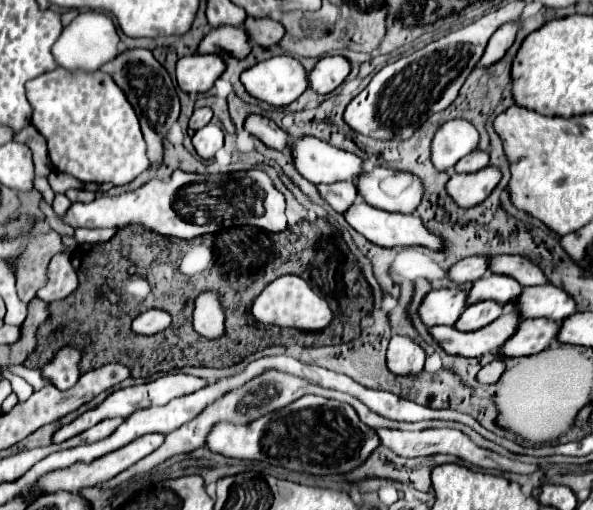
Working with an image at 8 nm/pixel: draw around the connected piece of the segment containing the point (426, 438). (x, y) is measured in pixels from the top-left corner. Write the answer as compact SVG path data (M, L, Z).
M376 429L380 443L388 449L392 449L396 455L400 457L420 457L420 455L436 455L436 453L448 453L454 455L458 459L464 459L476 467L482 469L500 469L500 471L512 471L512 473L532 473L538 469L538 465L526 465L514 459L506 459L494 451L482 449L478 445L474 445L474 441L470 441L462 431L458 429L424 429L424 431L398 431L398 429Z

